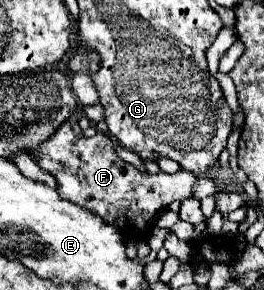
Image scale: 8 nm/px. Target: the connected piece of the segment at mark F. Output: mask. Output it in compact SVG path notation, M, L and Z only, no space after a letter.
M67 120L57 128L57 132L47 142L43 142L41 146L31 146L31 154L33 154L33 160L57 180L59 196L95 212L97 216L103 218L105 224L115 226L117 232L127 234L129 238L147 238L147 234L155 226L153 222L155 222L157 214L167 210L173 200L185 200L191 196L191 188L195 184L195 174L185 172L185 170L179 170L177 174L165 174L165 172L159 172L155 176L143 174L133 164L123 162L117 156L113 146L115 146L115 142L111 140L111 136L107 136L103 132L95 134L93 138L77 136L71 128L71 122Z

